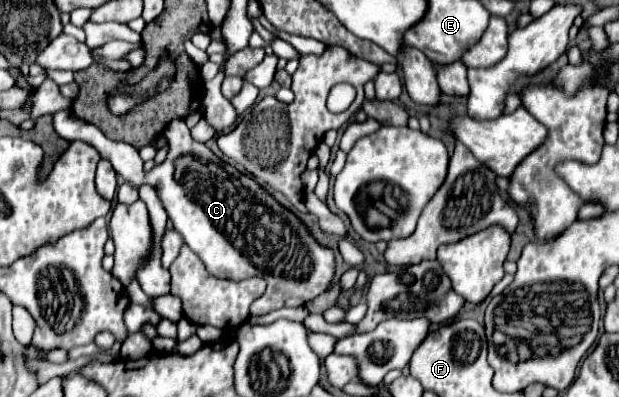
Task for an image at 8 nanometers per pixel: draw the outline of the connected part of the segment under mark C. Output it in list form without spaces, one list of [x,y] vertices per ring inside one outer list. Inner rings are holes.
[[[72,109],[54,113],[54,129],[66,141],[88,141],[102,157],[112,161],[114,171],[120,173],[132,187],[154,187],[174,229],[200,257],[210,275],[232,281],[248,279],[250,275],[264,277],[268,287],[264,295],[250,305],[252,315],[266,315],[268,311],[280,307],[306,305],[324,293],[332,281],[334,253],[322,247],[308,233],[304,223],[276,203],[254,179],[218,159],[204,143],[194,141],[182,119],[168,123],[168,157],[150,171],[144,171],[144,161],[132,145],[110,141],[98,127],[78,119]],[[226,243],[234,249],[226,251]],[[286,243],[292,243],[292,251],[284,251]]]

